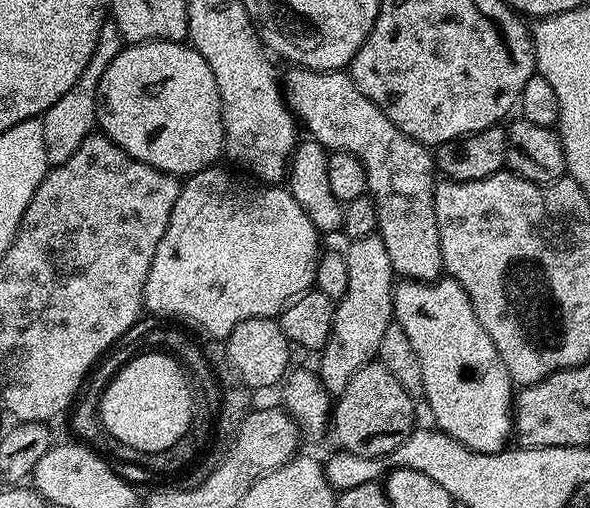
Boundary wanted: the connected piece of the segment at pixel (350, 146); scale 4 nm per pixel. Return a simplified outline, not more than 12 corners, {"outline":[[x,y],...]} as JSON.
{"outline":[[289,67],[307,135],[353,152],[397,277],[444,272],[434,156],[347,71]]}

